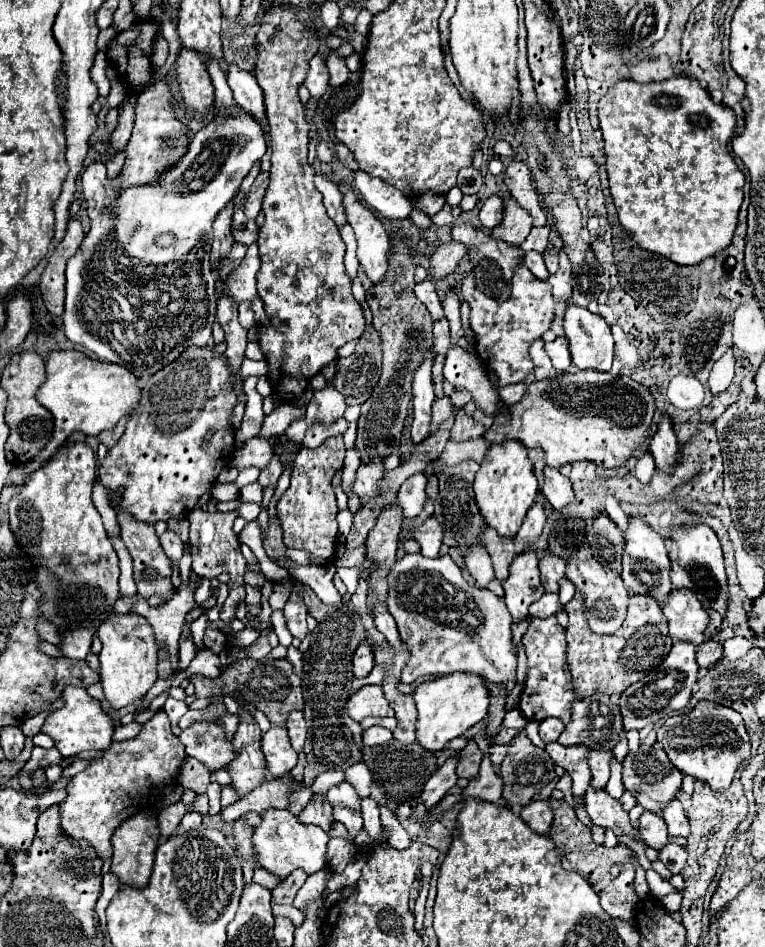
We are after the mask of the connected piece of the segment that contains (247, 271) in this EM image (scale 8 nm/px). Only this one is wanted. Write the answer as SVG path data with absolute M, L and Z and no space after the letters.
M253 242L241 260L227 276L225 280L217 280L217 290L231 296L235 304L243 300L255 300L257 290L255 290L255 274L259 270L259 254L257 254L257 242Z

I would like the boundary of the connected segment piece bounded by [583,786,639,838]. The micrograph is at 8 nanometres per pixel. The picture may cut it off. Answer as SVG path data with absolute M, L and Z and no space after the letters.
M591 786L585 792L585 808L593 824L611 828L615 836L639 836L639 830L631 824L627 812L623 812L619 800L613 800L605 790L593 790Z

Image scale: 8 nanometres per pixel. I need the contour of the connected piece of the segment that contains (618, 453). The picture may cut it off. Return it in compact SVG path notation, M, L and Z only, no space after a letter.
M579 370L575 374L551 376L541 382L533 382L525 392L523 400L509 406L511 416L497 416L493 426L485 432L487 442L501 444L505 440L519 440L525 448L541 448L545 452L547 466L561 468L577 460L589 460L603 468L621 468L649 438L649 430L655 414L655 398L643 384L629 376L613 376L609 372Z

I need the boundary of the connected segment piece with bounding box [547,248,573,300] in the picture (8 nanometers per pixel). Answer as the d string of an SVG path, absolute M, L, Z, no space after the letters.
M561 248L559 252L559 270L555 274L551 274L547 278L547 282L553 288L553 296L561 298L561 300L569 300L571 298L571 260L565 254L565 250Z

